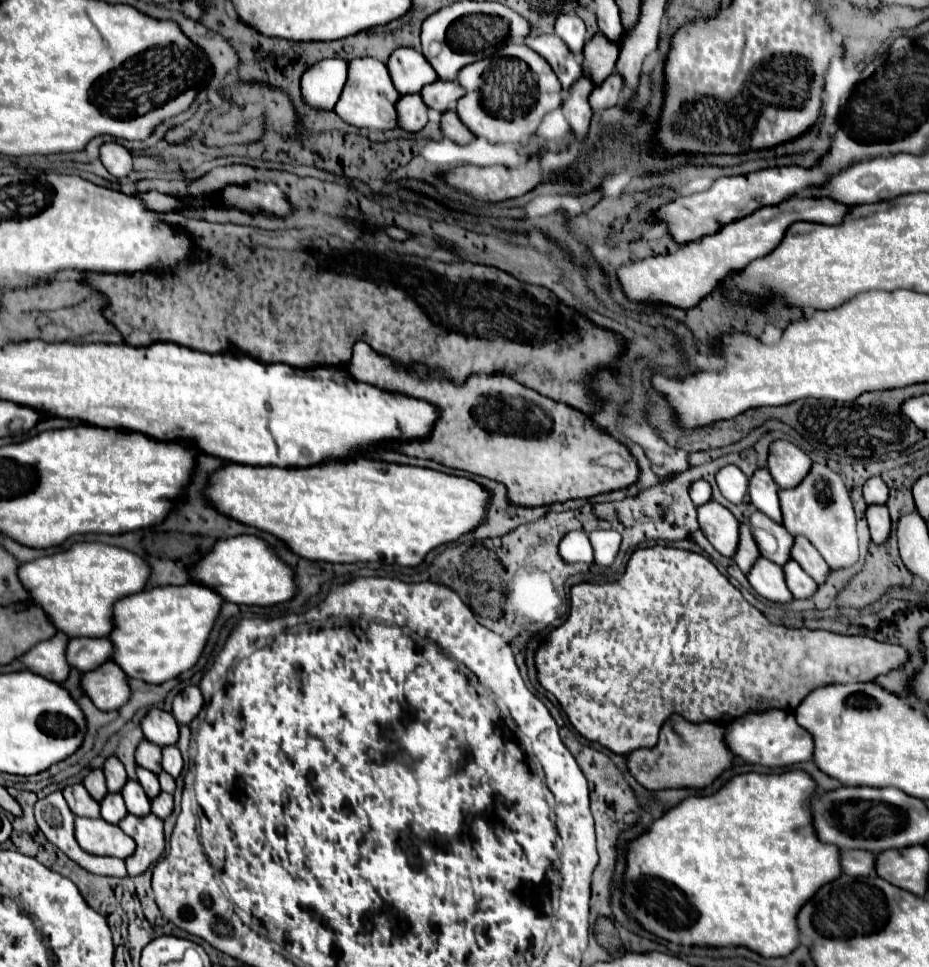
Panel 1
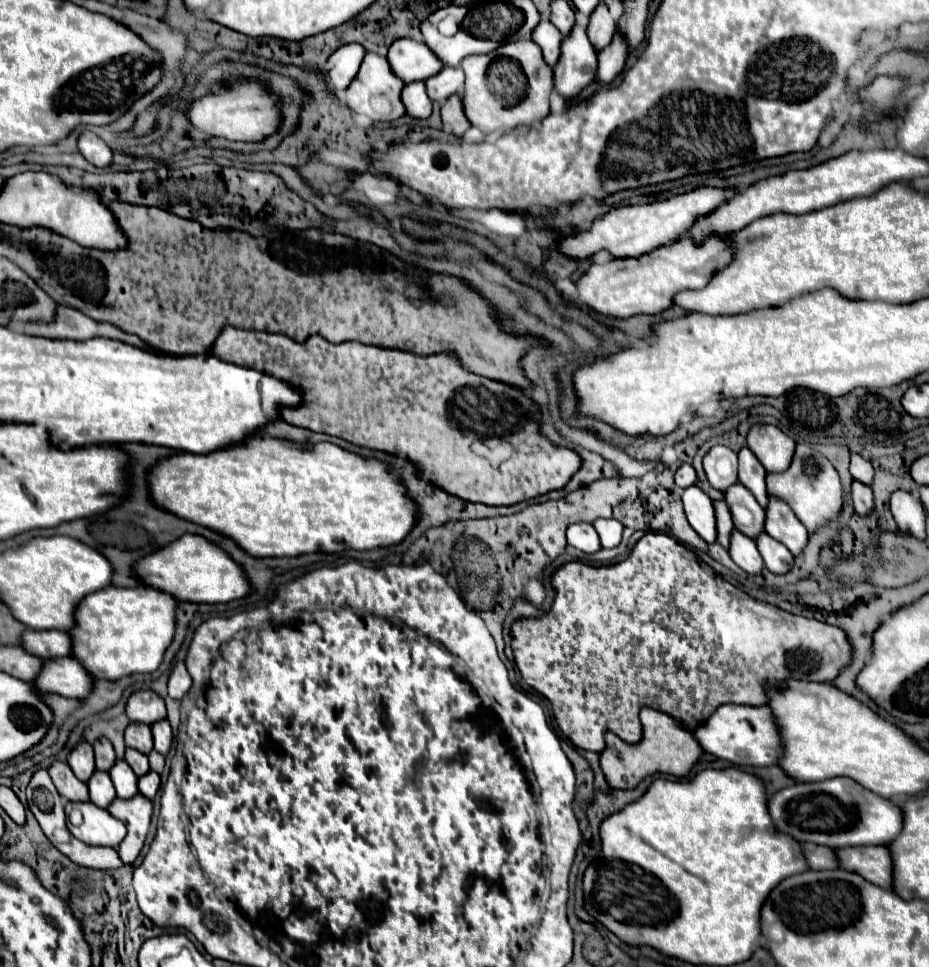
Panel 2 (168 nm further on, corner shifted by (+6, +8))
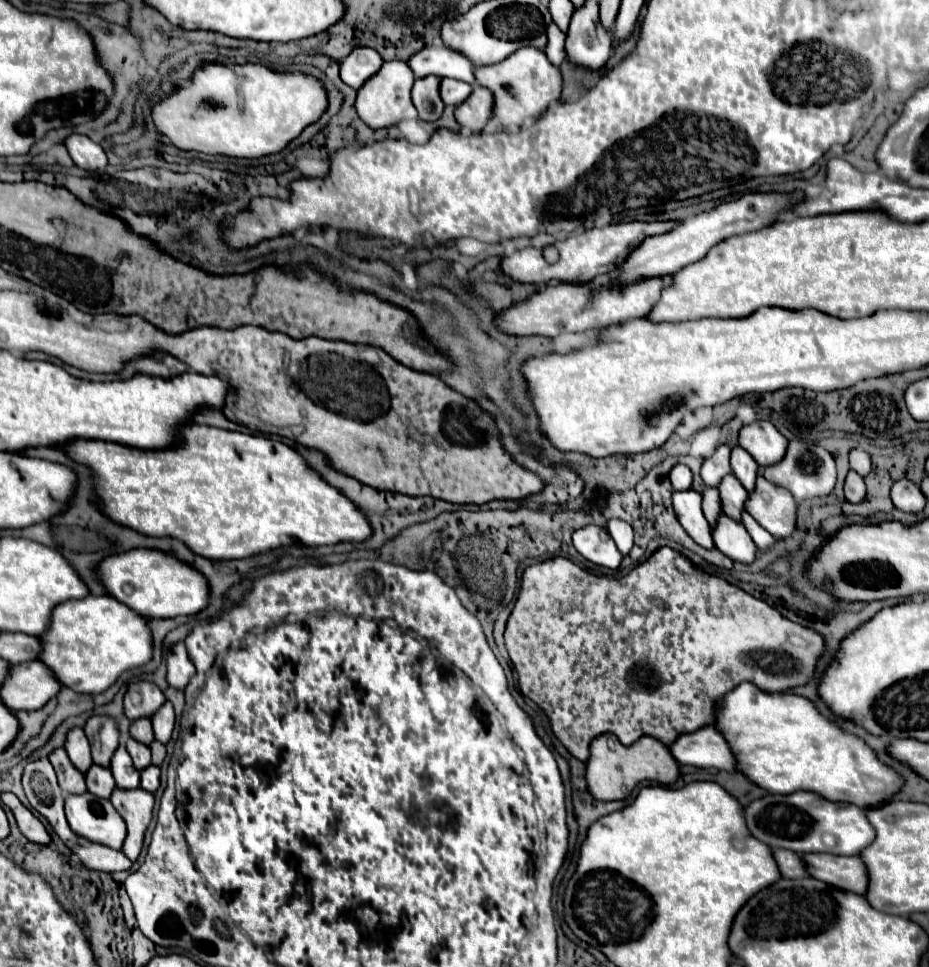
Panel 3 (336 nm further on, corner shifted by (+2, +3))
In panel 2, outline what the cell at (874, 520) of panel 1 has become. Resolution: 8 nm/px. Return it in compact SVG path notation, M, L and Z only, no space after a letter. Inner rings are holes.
M852 480L852 502L858 514L868 514L874 508L874 496L870 486L860 484L858 480Z

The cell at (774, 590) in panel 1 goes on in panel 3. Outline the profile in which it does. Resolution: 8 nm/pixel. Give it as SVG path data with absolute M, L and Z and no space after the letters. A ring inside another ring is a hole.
M720 517L720 527L712 531L714 545L724 555L732 557L738 563L752 563L756 559L756 545L742 523L730 521L730 517Z

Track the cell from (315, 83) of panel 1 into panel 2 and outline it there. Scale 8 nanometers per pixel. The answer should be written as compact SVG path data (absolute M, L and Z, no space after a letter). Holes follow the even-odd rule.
M344 44L340 46L332 56L332 70L330 70L330 80L336 90L348 88L352 82L352 76L356 76L360 68L360 60L364 60L366 50L360 44Z

